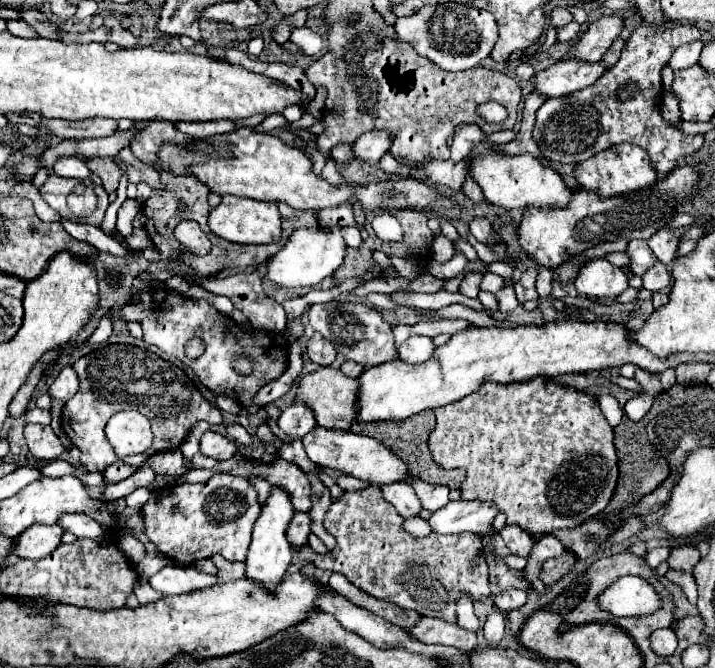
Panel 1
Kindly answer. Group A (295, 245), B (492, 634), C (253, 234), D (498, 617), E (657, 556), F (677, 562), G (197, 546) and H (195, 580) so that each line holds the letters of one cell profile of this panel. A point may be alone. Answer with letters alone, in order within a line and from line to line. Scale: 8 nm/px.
A
B D
C
E
F
G
H

